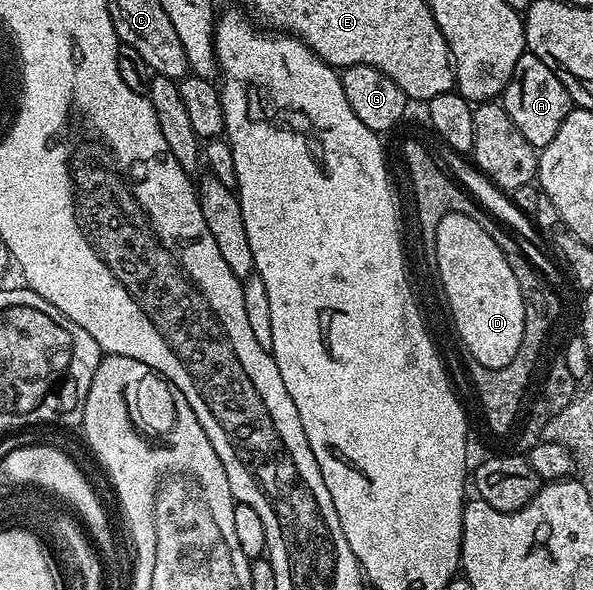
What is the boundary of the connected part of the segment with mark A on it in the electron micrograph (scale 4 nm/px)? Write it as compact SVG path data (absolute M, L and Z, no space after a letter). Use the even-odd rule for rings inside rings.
M529 53L516 61L516 69L512 69L512 77L501 93L500 102L508 117L512 117L512 125L524 133L524 141L536 149L546 147L548 141L560 133L560 125L564 125L572 110L570 94L564 89L560 77L556 77L540 57Z

